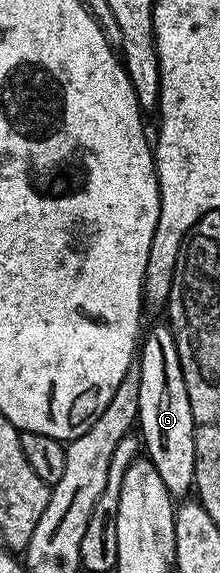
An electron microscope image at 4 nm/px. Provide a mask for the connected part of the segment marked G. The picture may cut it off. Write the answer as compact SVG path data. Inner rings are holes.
M162 323L148 329L145 330L136 353L136 368L140 375L136 425L139 430L142 428L140 441L144 446L145 456L152 463L152 467L156 467L160 479L164 479L164 487L168 487L171 497L182 499L191 492L196 467L192 403L188 403L188 391L184 387L184 371L180 367L176 339L169 324Z

